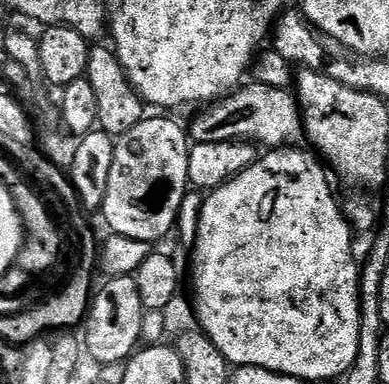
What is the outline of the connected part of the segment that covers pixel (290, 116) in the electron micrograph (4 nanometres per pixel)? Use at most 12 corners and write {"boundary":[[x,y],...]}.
{"boundary":[[254,80],[202,108],[199,141],[285,147],[303,133],[289,89]]}

